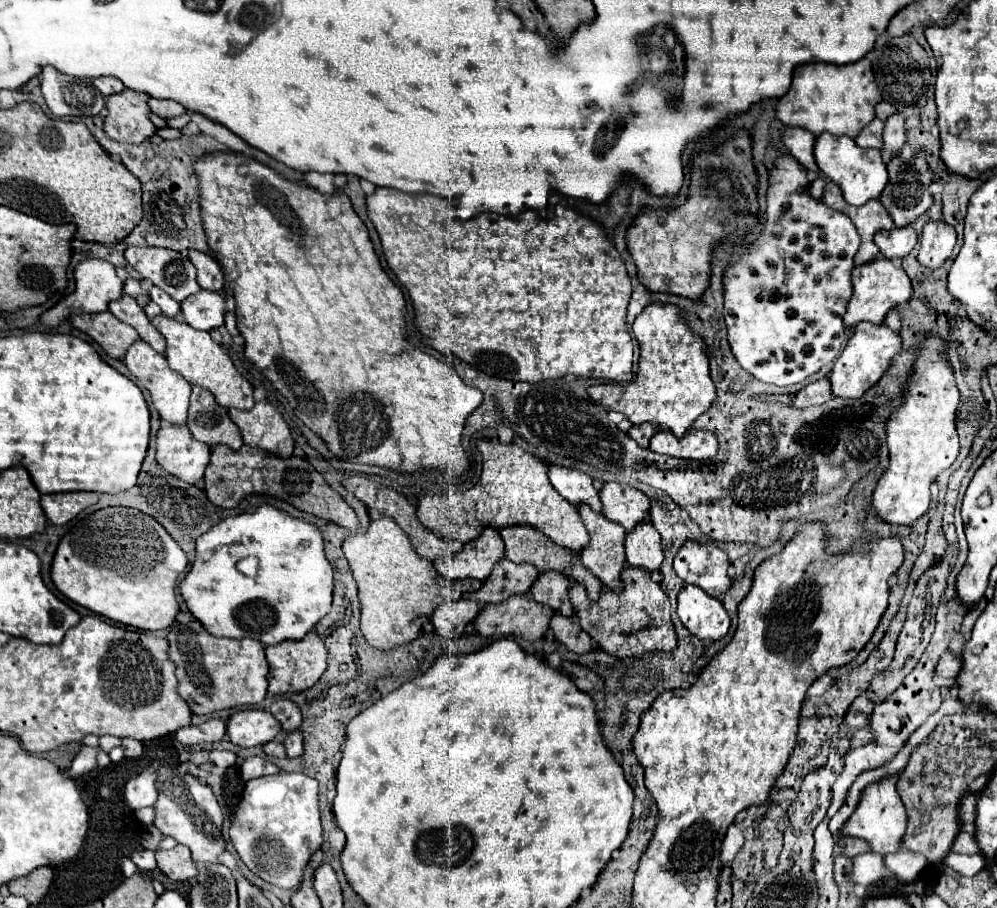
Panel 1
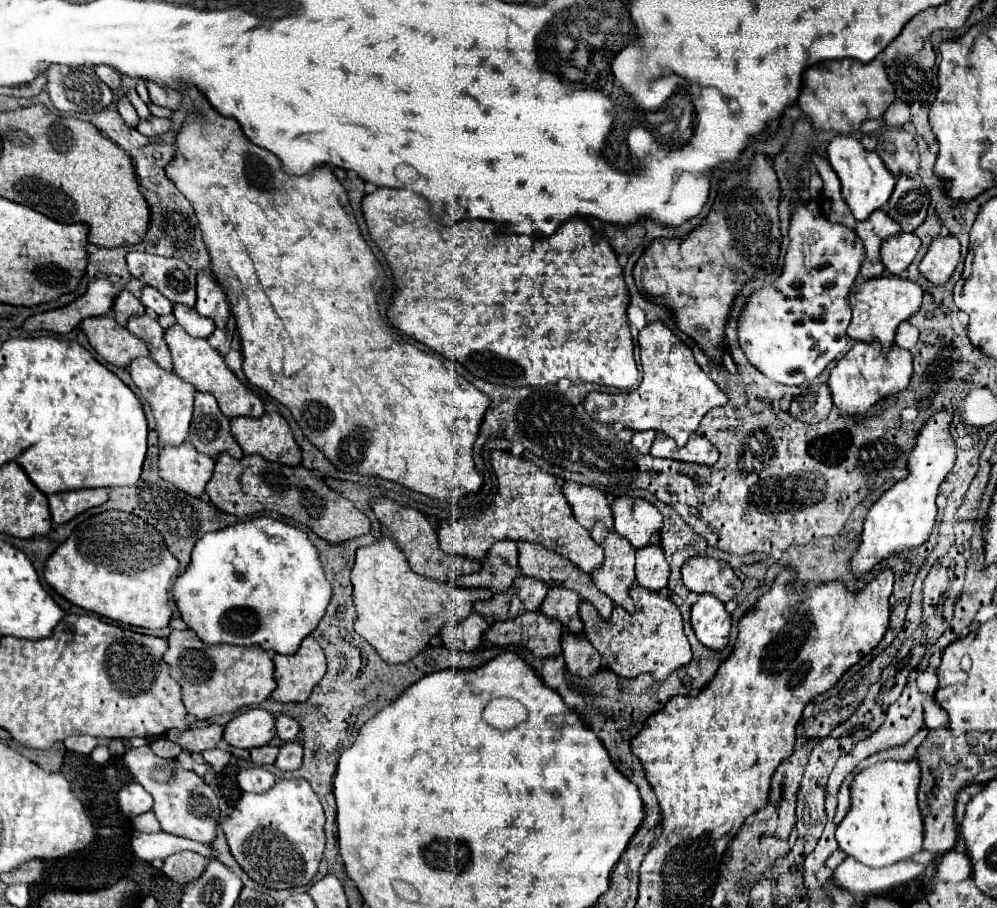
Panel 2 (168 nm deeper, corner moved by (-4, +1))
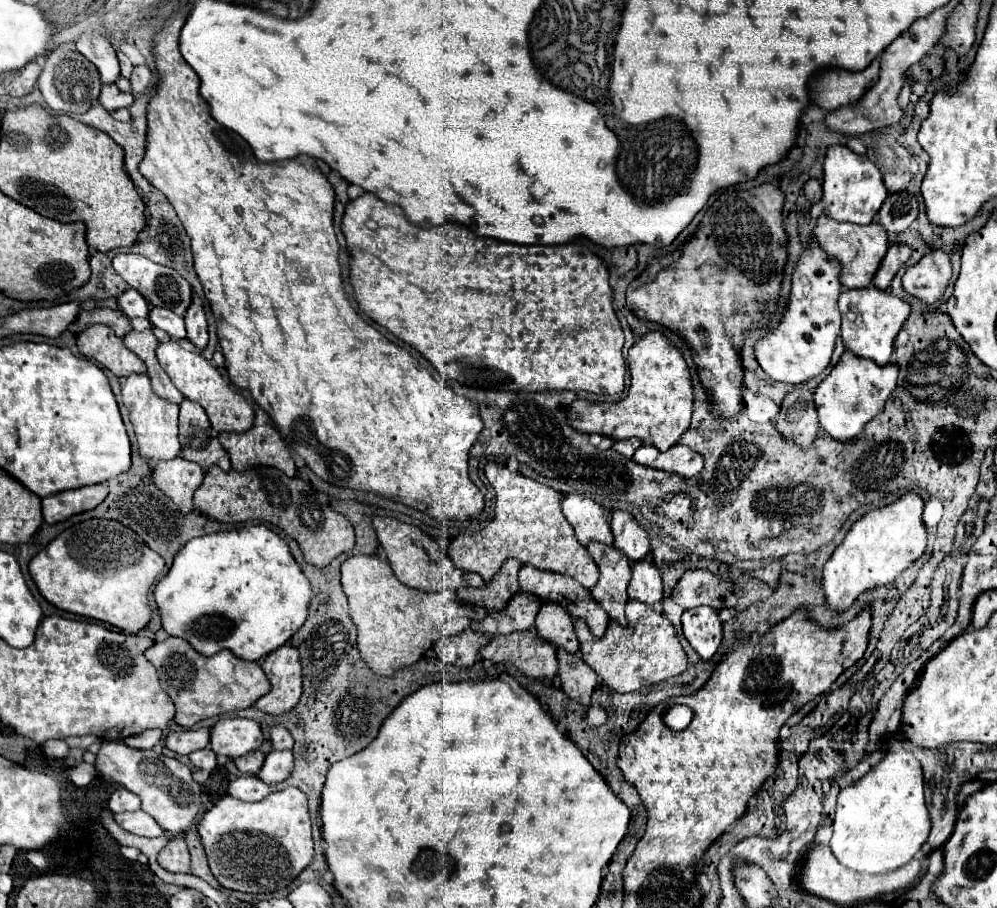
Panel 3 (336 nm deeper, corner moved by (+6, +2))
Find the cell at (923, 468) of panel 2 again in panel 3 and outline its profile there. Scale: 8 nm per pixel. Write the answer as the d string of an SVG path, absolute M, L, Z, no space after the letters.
M908 492L898 502L876 508L854 522L822 572L822 590L826 606L832 612L840 614L848 610L864 592L892 584L912 562L924 554L926 530L922 522L922 510L922 498Z

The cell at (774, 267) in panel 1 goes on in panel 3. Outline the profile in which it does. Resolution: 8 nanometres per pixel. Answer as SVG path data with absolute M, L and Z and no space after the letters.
M812 242L804 250L792 274L790 304L782 316L782 322L754 346L758 364L772 380L798 386L816 378L830 364L834 344L840 334L840 312L836 306L840 296L838 276L840 264L826 256L816 242Z

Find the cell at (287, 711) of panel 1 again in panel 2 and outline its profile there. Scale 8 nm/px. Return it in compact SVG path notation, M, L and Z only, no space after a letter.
M280 715L276 719L276 735L282 739L282 741L294 741L296 735L300 731L300 725L294 717L288 717L288 715Z

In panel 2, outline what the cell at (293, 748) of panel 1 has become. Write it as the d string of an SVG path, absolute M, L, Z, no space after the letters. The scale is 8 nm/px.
M288 741L280 747L278 759L274 763L282 771L294 771L302 765L302 745L296 741Z

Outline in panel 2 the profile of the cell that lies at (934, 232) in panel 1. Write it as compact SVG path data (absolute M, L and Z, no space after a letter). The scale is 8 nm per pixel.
M938 235L932 239L928 253L920 261L918 269L928 281L932 281L934 285L942 285L954 273L958 259L960 259L958 239L954 239L954 235Z

